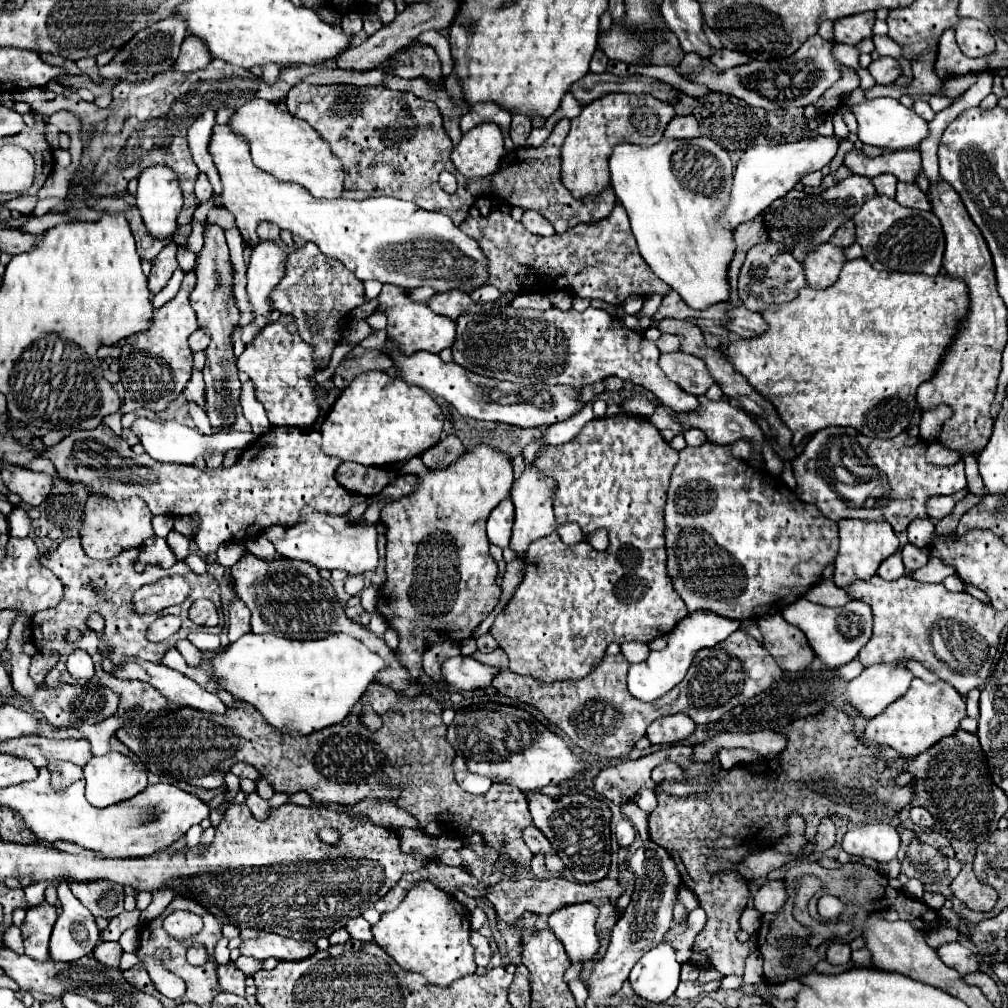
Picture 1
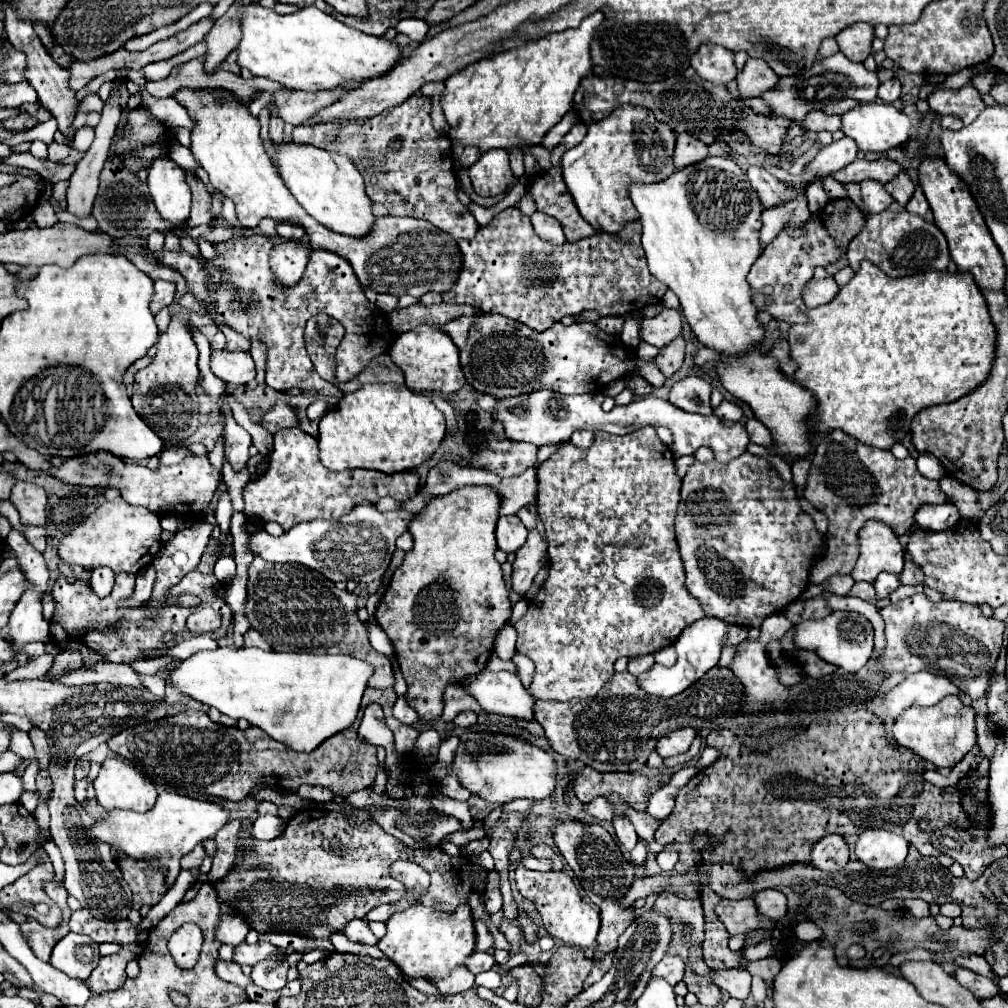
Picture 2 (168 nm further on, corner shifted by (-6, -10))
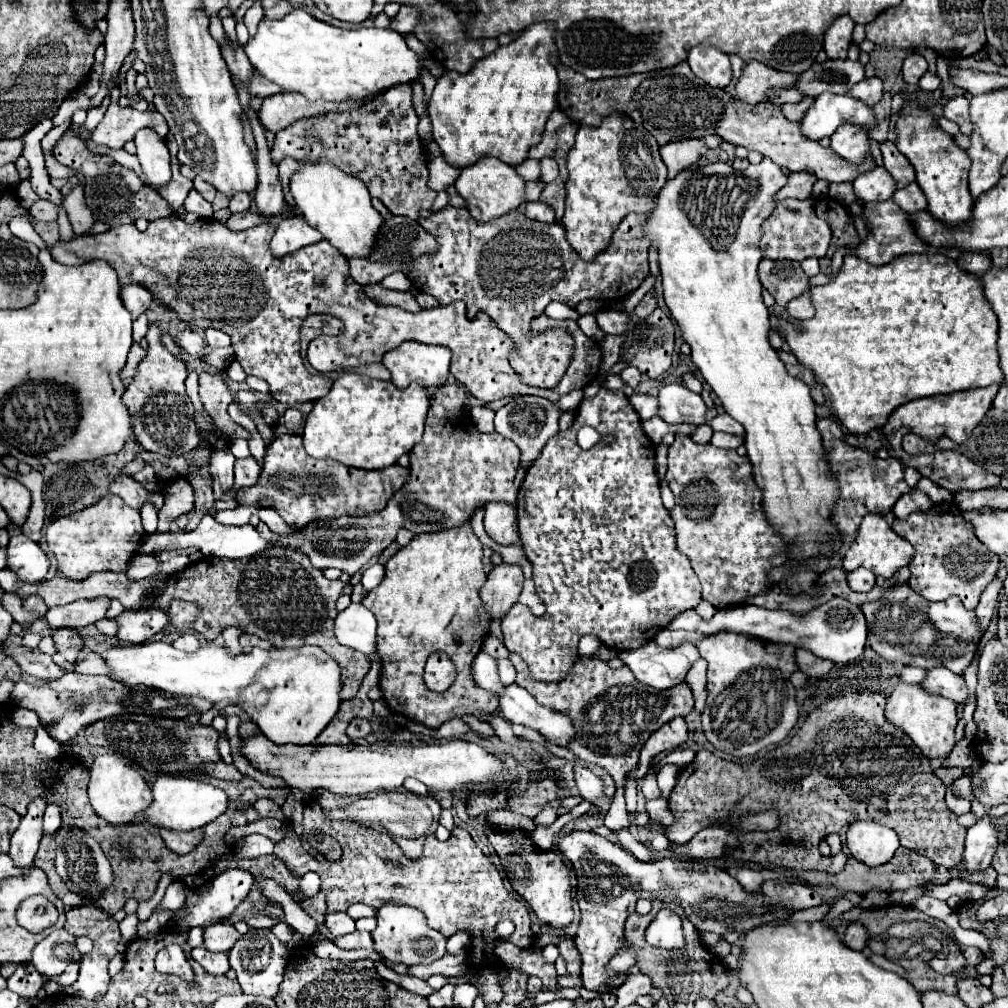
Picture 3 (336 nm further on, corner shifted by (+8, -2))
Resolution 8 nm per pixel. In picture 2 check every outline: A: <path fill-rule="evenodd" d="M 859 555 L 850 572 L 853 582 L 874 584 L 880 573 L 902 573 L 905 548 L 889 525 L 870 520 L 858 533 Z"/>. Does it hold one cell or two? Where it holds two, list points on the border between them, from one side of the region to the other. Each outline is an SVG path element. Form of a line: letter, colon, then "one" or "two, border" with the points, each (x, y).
A: one

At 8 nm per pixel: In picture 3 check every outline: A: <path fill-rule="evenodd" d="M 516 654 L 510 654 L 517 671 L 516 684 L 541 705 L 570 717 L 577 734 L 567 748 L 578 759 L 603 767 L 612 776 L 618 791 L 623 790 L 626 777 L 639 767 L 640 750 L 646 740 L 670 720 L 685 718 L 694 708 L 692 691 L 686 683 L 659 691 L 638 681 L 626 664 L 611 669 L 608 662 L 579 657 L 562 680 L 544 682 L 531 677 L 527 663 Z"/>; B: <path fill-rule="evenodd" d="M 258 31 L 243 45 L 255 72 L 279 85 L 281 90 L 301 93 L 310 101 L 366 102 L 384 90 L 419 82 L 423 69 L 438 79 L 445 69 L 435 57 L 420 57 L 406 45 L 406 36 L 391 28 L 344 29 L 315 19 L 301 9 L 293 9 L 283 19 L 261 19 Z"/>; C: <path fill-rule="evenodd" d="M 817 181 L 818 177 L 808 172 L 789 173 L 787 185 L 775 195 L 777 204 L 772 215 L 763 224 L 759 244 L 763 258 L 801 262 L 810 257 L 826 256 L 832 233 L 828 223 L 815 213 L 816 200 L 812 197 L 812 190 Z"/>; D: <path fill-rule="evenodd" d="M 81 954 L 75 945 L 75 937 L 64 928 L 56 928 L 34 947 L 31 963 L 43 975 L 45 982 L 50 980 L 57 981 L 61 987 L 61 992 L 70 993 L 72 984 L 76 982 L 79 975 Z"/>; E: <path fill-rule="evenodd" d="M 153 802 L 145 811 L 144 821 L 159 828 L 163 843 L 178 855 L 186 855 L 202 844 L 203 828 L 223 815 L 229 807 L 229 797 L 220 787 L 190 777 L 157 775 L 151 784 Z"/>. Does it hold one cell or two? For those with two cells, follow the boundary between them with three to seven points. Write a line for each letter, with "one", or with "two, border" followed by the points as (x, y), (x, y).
A: one
B: one
C: two, border (811, 197), (802, 199), (786, 197), (777, 202)
D: two, border (80, 960), (73, 960), (59, 975), (43, 976)
E: two, border (202, 828), (198, 827), (192, 830), (159, 829)

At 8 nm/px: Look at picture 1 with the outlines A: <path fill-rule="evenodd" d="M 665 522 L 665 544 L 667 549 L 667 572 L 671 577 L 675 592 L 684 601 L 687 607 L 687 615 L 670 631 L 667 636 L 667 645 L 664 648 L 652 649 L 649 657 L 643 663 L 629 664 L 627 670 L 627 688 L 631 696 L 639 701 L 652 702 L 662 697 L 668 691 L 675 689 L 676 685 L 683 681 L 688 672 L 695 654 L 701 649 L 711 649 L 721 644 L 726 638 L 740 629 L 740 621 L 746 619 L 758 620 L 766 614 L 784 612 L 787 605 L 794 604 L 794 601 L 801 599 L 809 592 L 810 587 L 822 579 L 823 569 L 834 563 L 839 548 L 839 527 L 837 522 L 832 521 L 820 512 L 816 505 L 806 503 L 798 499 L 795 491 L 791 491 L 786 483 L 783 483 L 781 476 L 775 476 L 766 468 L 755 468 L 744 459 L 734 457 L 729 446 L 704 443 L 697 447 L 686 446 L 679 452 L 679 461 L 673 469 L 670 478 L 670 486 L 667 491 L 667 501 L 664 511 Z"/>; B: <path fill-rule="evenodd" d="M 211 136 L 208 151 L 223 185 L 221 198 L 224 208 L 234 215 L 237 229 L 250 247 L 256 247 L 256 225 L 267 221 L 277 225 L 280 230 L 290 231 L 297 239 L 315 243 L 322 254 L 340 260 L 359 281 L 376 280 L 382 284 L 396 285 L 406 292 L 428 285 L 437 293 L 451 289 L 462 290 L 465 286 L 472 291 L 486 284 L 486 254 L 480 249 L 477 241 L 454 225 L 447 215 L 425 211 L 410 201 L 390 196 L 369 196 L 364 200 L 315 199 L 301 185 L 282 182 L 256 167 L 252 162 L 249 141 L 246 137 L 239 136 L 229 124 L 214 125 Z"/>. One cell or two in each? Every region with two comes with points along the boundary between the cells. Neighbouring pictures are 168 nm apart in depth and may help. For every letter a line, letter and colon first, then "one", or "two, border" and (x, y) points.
A: two, border (687, 613), (701, 610), (711, 611), (727, 616), (730, 619), (736, 619), (739, 622)
B: one

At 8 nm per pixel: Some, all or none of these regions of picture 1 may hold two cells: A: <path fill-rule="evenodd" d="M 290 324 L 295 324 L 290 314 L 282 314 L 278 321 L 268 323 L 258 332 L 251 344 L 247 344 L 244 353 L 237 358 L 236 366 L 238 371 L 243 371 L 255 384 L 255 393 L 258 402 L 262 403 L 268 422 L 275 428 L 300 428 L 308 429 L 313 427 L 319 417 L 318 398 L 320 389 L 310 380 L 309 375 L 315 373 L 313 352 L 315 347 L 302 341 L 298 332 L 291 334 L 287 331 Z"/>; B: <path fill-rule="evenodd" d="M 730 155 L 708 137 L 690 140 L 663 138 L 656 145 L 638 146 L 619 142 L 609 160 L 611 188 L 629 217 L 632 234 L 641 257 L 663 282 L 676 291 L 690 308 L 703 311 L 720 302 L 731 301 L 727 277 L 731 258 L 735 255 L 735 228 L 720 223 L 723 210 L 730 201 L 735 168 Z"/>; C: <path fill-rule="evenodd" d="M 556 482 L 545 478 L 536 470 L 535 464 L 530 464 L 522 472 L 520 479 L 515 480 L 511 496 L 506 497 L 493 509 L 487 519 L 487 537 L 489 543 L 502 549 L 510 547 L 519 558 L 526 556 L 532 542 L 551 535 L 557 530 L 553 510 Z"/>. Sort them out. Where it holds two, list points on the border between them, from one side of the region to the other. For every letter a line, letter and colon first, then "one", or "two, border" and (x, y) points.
A: one
B: one
C: two, border (511, 496), (514, 519), (509, 545)

